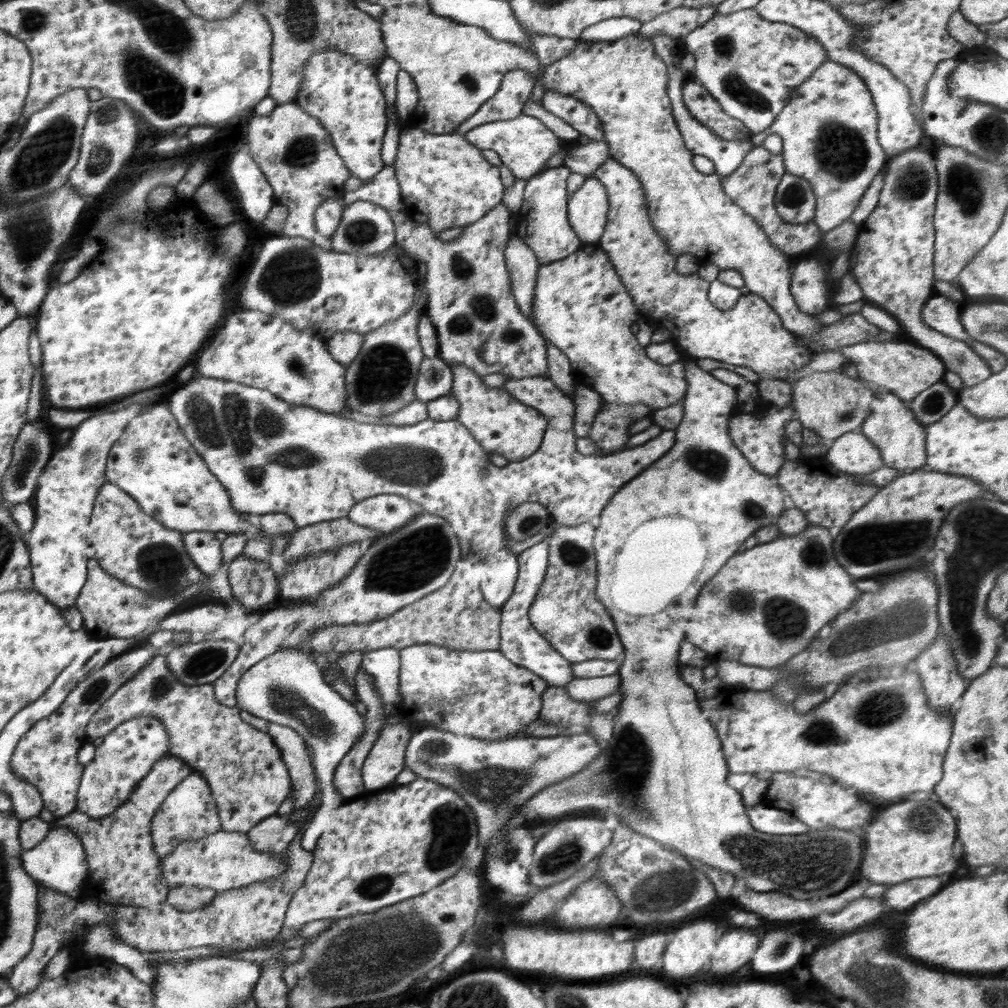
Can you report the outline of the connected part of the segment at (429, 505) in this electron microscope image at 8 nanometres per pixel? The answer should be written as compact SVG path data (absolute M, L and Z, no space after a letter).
M196 376L192 381L186 384L181 384L176 390L173 390L171 395L171 402L169 409L180 425L184 436L191 442L191 445L197 450L197 453L205 460L207 467L217 480L229 492L231 506L238 514L244 513L248 515L264 515L267 513L283 513L294 521L294 525L300 529L308 527L312 524L320 522L327 522L330 520L337 520L338 518L345 518L358 502L366 500L376 494L396 494L404 496L412 500L420 507L425 513L443 517L444 520L451 524L452 532L458 539L460 545L460 561L474 564L475 576L478 576L479 585L481 588L484 600L493 607L501 607L512 594L514 590L517 576L519 573L518 557L514 555L512 550L508 550L506 546L506 537L503 528L505 528L504 518L507 518L518 505L532 502L539 503L548 511L548 515L552 523L574 525L592 523L598 521L598 516L602 514L606 505L610 503L612 497L616 495L629 481L632 481L635 476L638 476L642 470L646 470L652 463L655 463L661 456L664 456L675 441L675 432L673 430L662 430L658 436L644 442L642 445L626 448L618 451L612 455L592 455L584 456L576 450L577 437L573 431L573 420L575 417L575 404L561 391L554 381L549 377L526 377L523 379L510 379L503 383L502 388L508 391L515 400L527 404L529 407L539 410L547 418L547 430L544 435L540 448L527 459L512 462L509 461L505 466L498 467L492 463L487 463L485 451L480 444L476 442L473 434L458 420L435 421L432 419L424 419L422 422L416 424L409 424L404 426L370 424L365 422L358 422L352 418L344 417L342 415L332 415L323 413L317 408L293 405L288 401L282 400L279 396L272 394L264 389L254 388L252 386L240 384L238 382L220 378L208 378L207 376Z

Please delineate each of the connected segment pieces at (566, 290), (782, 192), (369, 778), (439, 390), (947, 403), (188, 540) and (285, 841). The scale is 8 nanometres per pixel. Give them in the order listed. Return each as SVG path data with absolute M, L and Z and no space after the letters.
M599 241L583 244L574 254L541 265L538 269L532 322L544 339L548 339L568 357L575 384L593 388L601 396L602 402L647 404L654 411L672 406L683 400L686 394L685 359L663 365L646 356L645 347L638 344L634 333L634 327L642 317L634 299L621 283L612 261L599 245Z
M785 173L775 192L778 216L790 224L806 224L815 215L815 193L808 180Z
M403 720L394 726L383 725L362 767L365 795L384 790L395 783L405 768L404 755L416 726Z
M439 356L425 358L421 361L415 384L415 399L425 403L436 400L450 394L452 385L450 365Z
M942 380L923 390L907 405L916 420L926 428L929 424L938 422L957 402L958 392Z
M212 531L183 533L183 544L196 568L205 575L218 572L222 566L221 542Z
M268 815L245 833L258 852L282 853L299 835L295 823L288 823L288 816Z

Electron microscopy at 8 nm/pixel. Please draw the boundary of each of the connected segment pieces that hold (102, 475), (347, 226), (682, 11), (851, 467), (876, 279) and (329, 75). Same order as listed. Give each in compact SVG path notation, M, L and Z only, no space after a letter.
M133 403L116 408L116 410L93 410L88 418L69 431L70 440L65 450L55 451L38 477L38 486L33 499L37 510L36 522L30 535L27 536L28 547L31 549L31 569L34 573L33 586L37 592L43 593L56 606L74 606L79 598L79 592L83 590L87 582L89 559L86 556L84 535L88 528L88 522L90 522L98 490L107 483L106 468L111 448L126 433L131 421L143 414L148 406L150 404Z
M356 200L343 209L338 228L330 238L331 250L364 256L376 255L395 245L395 226L391 213L369 200Z
M682 5L669 12L664 12L663 15L656 16L650 22L642 23L639 32L647 41L650 41L658 33L683 39L714 16L716 16L716 6L704 5L703 8L689 8Z
M847 432L830 442L830 448L823 456L830 461L838 470L851 475L868 474L883 467L883 460L879 448L861 432Z
M920 145L902 151L899 155L889 158L883 169L883 175L885 181L880 191L878 204L868 218L858 226L857 237L849 253L848 273L862 288L863 299L867 303L876 305L891 314L910 336L910 341L933 351L944 363L946 371L951 370L960 376L964 387L970 388L975 384L980 384L993 373L986 361L980 358L968 343L930 328L922 318L922 307L935 294L933 287L933 256L935 253L933 214L937 199L938 175L934 154L923 150Z
M321 50L304 62L300 90L294 102L314 115L329 132L332 145L355 177L370 180L384 168L381 150L388 124L384 93L378 84L380 65L360 65L339 50Z

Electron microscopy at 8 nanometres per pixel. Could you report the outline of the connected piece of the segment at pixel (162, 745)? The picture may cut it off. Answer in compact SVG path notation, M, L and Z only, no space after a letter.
M152 715L132 717L116 725L97 742L94 758L86 765L76 810L88 816L104 818L122 807L138 784L151 773L155 763L170 755L169 740L166 727Z

